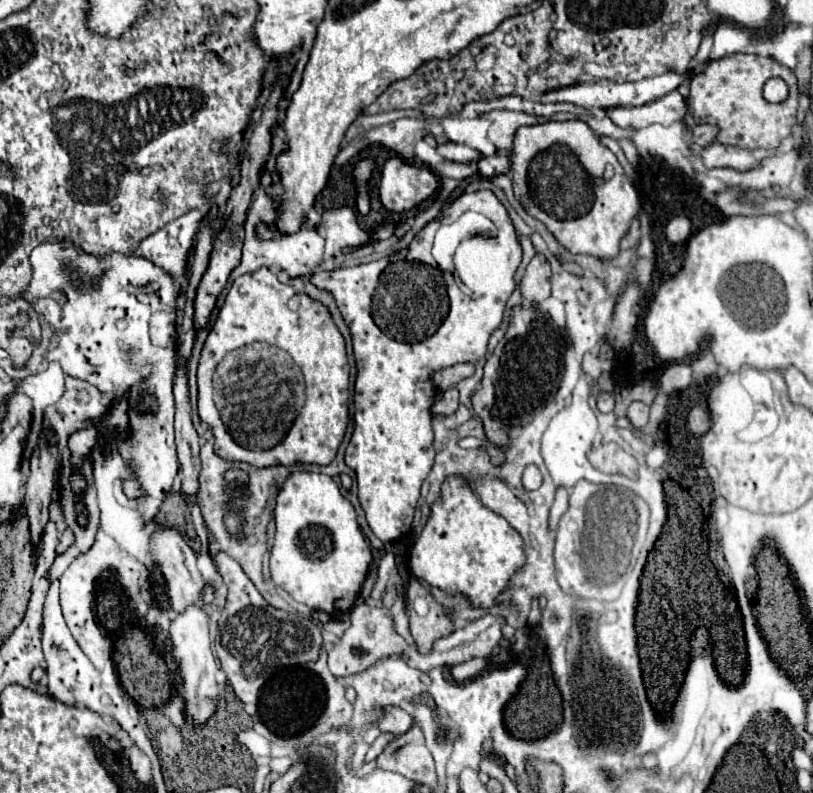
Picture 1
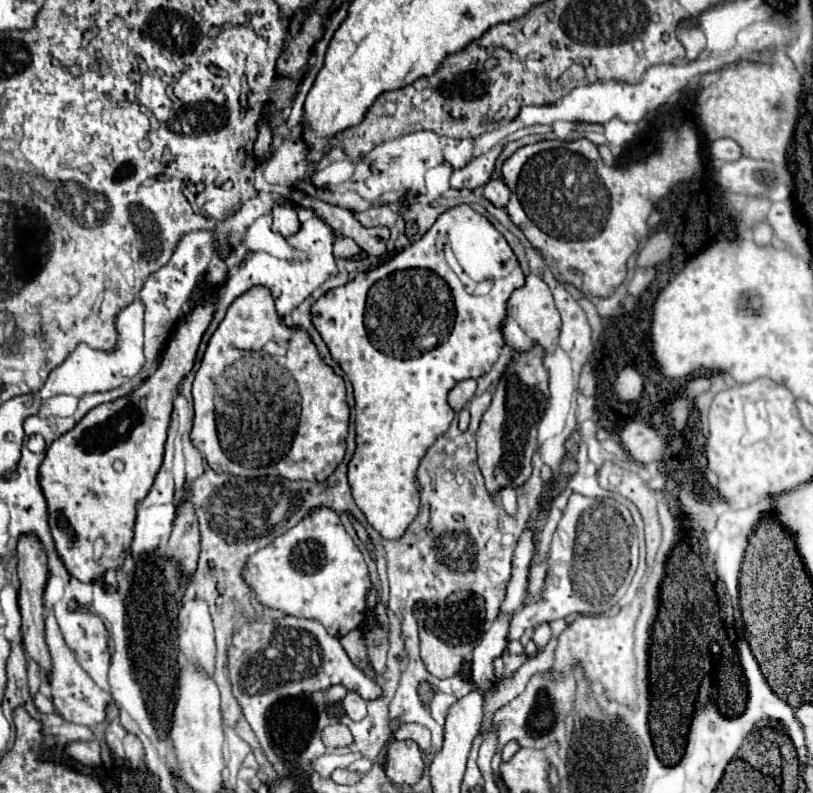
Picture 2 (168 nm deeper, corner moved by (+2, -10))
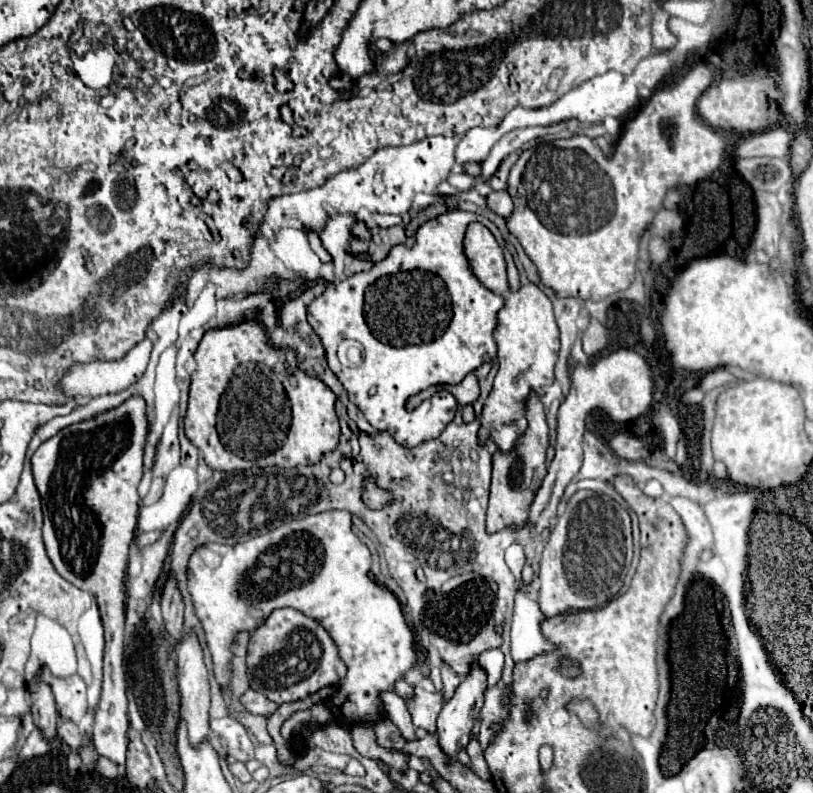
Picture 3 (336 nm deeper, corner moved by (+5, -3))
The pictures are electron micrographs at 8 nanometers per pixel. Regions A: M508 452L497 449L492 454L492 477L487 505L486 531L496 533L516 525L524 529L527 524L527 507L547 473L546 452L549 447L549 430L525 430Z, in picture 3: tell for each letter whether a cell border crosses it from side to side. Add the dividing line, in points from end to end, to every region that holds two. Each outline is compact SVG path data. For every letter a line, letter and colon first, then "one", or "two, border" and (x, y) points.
A: one

